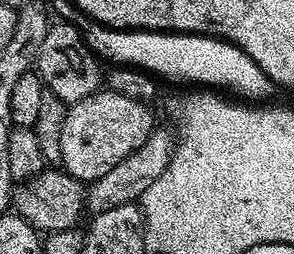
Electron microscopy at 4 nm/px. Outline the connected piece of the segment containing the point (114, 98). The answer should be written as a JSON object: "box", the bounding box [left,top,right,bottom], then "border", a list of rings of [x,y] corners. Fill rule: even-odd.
{"box":[60,90,155,182],"border":[[[99,90],[80,102],[69,105],[64,118],[64,130],[60,134],[61,167],[76,179],[93,182],[104,178],[116,162],[124,162],[155,131],[154,116],[149,103],[136,98],[124,98],[124,94]]]}

